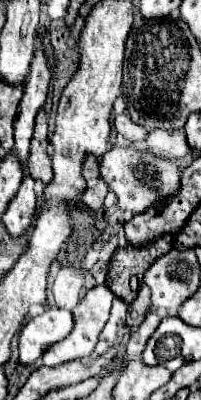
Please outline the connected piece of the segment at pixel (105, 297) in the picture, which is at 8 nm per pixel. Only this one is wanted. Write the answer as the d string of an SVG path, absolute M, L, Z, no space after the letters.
M97 285L93 289L87 291L87 295L73 307L73 319L75 319L75 325L73 325L73 331L63 339L63 341L57 341L53 343L45 353L43 353L43 365L47 367L55 367L55 365L61 365L61 363L67 363L69 359L79 359L79 357L85 357L85 355L91 355L95 343L97 343L97 337L99 333L103 331L107 319L109 319L109 309L111 309L111 301L113 301L113 291L107 287L107 285Z

